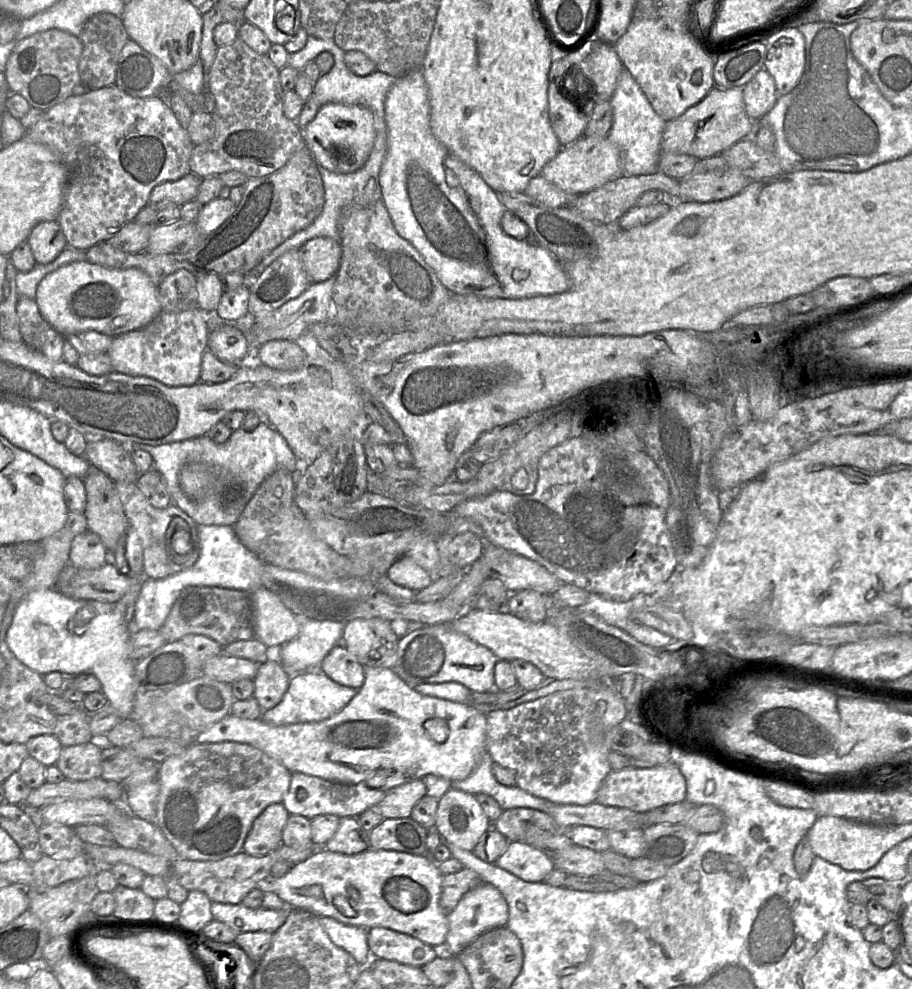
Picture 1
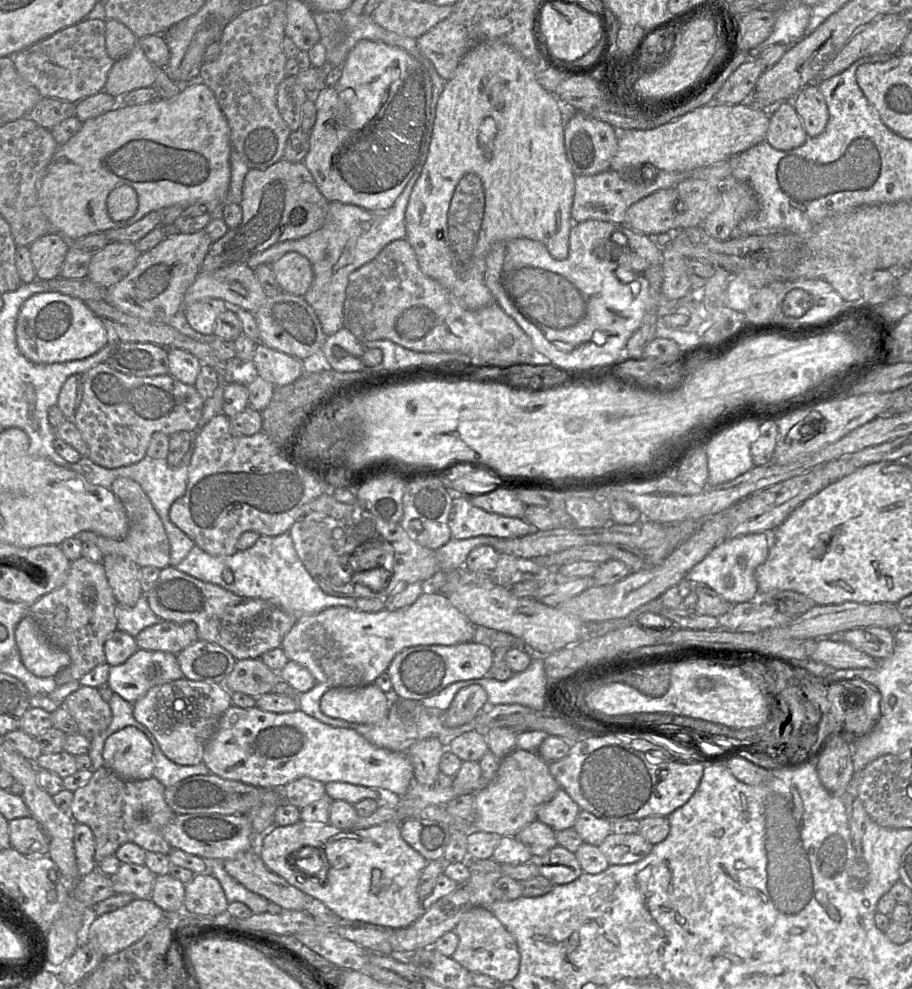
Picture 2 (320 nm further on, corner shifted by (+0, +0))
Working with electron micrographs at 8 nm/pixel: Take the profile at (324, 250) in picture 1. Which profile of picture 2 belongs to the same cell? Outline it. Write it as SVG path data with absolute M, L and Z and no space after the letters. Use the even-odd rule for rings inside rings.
M287 252L270 264L276 281L285 293L304 296L310 289L314 273L310 261L298 252Z

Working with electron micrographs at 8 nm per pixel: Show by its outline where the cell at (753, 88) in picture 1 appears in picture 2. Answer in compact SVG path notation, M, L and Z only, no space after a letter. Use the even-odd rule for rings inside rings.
M783 101L770 110L767 142L774 148L789 151L803 145L809 138L792 101Z

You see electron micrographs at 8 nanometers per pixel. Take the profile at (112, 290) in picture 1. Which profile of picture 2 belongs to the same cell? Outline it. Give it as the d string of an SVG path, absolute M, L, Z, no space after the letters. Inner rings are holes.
M59 292L39 293L28 298L20 308L15 333L21 354L37 364L84 359L113 339L102 320L83 300Z

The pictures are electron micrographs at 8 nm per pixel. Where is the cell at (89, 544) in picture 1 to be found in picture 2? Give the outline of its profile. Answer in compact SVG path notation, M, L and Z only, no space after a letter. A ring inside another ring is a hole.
M82 556L71 562L68 578L61 587L40 597L30 606L29 614L48 641L70 657L70 664L54 676L58 685L79 681L95 667L106 663L104 645L117 630L117 605L103 563L92 562Z

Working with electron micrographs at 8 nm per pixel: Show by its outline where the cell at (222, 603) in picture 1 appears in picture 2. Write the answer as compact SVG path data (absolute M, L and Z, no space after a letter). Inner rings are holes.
M163 620L145 628L135 638L139 649L170 652L175 655L199 639L194 623Z

